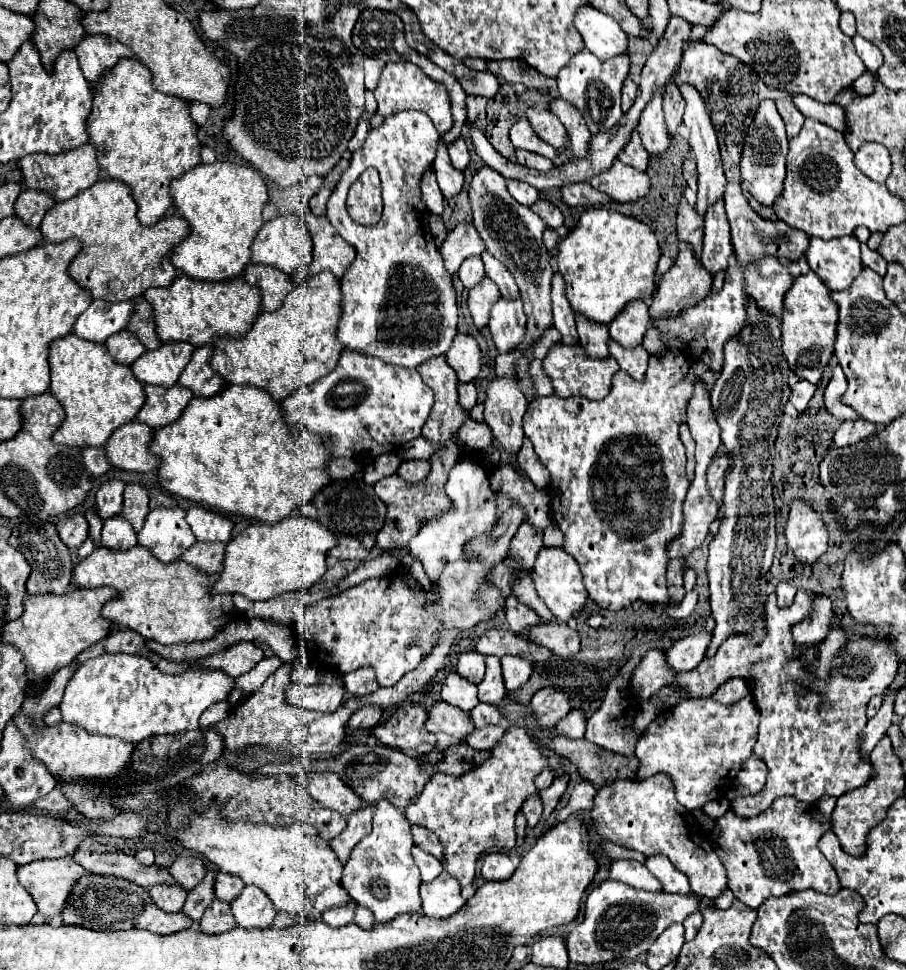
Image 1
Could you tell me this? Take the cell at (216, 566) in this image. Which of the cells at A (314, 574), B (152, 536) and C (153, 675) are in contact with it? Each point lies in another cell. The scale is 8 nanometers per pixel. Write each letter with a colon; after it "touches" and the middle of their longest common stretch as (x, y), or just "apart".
A: touches (223, 558)
B: touches (186, 550)
C: apart

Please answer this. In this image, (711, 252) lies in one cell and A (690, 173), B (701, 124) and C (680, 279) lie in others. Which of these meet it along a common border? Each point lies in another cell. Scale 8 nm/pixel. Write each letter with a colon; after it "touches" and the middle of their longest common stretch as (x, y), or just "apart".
A: apart
B: touches (711, 204)
C: touches (704, 267)

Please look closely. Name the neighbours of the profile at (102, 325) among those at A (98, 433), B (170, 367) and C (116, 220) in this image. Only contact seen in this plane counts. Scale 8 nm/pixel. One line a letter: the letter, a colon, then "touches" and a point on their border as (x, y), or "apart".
A: touches (86, 339)
B: apart
C: touches (112, 301)

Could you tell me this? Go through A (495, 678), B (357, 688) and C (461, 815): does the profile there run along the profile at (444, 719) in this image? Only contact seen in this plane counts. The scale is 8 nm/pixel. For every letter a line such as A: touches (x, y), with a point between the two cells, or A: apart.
A: apart
B: apart
C: apart

